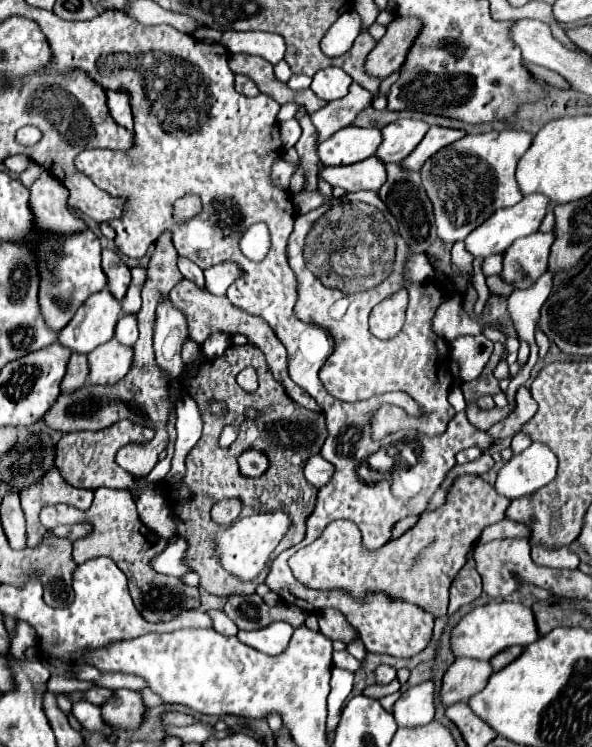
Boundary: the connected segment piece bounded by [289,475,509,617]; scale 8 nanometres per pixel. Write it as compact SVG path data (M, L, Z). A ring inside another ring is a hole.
M461 475L451 485L441 507L421 515L413 529L403 533L399 539L391 539L387 545L383 545L383 549L365 551L361 547L361 533L355 523L333 521L325 527L317 541L299 549L289 559L289 565L293 575L313 589L347 589L355 597L363 597L367 591L385 591L427 609L435 617L445 617L449 585L457 571L465 565L467 551L487 525L493 525L505 517L507 505L509 501L499 497L481 477Z

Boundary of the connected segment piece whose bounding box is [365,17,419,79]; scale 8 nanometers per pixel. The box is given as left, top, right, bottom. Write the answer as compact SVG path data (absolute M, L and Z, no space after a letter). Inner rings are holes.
M395 17L387 25L387 33L381 41L377 41L375 49L365 59L365 71L375 79L387 79L391 73L395 73L403 57L407 55L407 49L411 47L411 41L415 33L419 33L419 21L413 17Z

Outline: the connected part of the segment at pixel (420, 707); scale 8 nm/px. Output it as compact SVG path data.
M423 681L397 699L393 705L393 717L399 727L419 727L427 725L433 719L435 705L433 705L433 683Z

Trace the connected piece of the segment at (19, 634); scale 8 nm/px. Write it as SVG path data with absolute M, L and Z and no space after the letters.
M17 621L17 625L15 625L15 637L13 637L11 642L11 655L13 655L15 659L25 660L25 650L35 645L36 642L37 633L35 633L35 629L33 629L31 625L23 623L23 621Z

